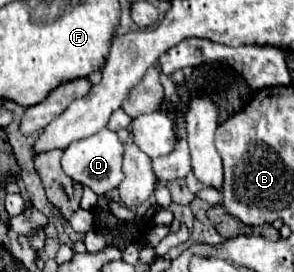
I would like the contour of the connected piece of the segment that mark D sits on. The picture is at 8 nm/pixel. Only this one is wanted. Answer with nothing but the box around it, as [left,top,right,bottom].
[62,129,122,195]

